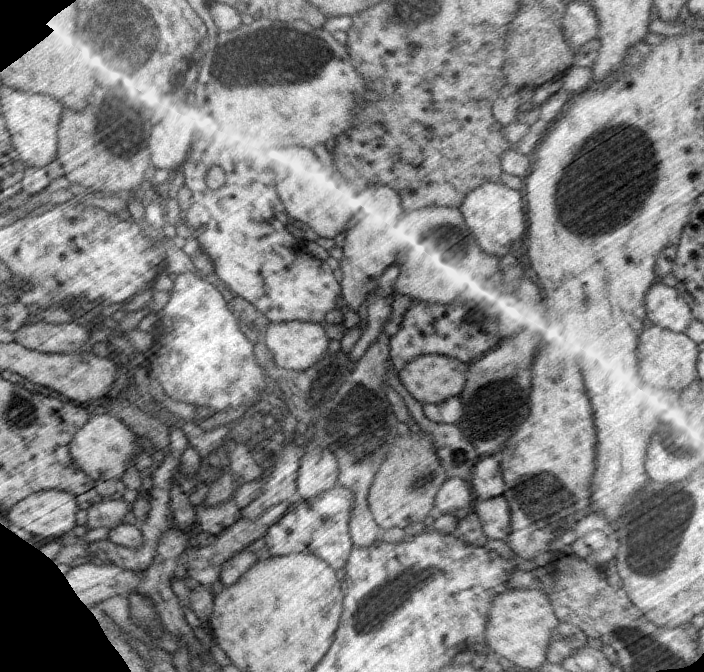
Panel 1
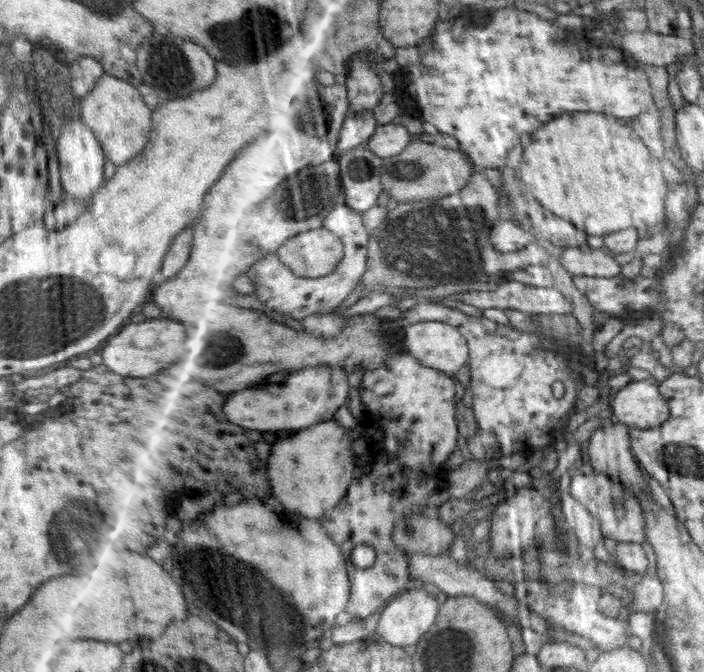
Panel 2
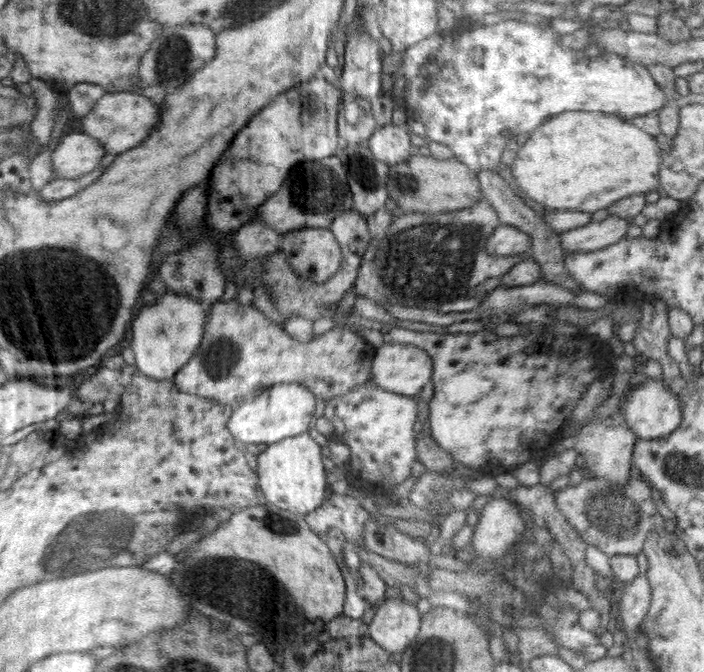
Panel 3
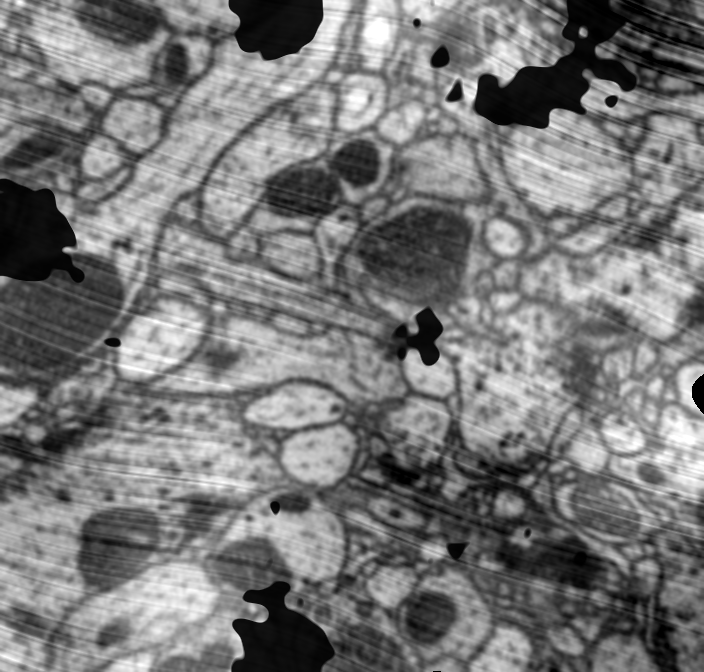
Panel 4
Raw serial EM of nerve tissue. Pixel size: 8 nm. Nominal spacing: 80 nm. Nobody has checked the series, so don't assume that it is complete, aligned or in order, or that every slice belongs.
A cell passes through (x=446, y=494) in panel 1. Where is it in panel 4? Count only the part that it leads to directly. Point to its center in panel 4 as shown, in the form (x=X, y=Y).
(x=399, y=125)

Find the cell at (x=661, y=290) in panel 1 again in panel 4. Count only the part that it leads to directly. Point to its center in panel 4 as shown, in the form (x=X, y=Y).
(x=102, y=155)

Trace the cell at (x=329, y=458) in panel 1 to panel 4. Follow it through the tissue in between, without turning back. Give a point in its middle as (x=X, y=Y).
(x=503, y=237)

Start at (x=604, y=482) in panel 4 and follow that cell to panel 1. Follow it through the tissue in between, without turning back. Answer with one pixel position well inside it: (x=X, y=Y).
(x=43, y=336)

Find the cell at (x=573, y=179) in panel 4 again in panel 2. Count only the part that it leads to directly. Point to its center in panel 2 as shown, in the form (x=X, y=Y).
(x=589, y=173)

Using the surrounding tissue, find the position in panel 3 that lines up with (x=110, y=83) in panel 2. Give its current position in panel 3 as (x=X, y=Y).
(x=109, y=100)

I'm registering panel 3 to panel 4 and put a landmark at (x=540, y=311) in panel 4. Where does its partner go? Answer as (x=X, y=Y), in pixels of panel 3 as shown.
(x=554, y=298)

